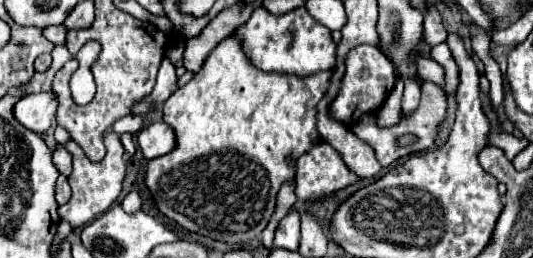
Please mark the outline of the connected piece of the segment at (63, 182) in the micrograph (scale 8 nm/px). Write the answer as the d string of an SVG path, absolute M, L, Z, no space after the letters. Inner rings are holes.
M60 175L56 181L56 201L60 205L64 205L68 199L70 199L70 185L68 185L68 179L64 175Z

